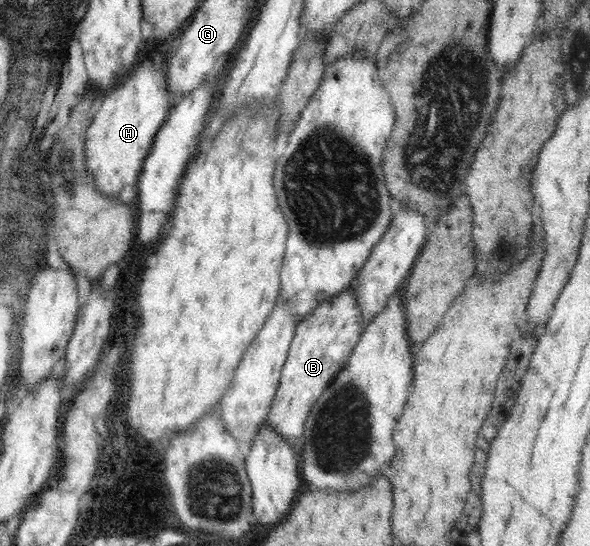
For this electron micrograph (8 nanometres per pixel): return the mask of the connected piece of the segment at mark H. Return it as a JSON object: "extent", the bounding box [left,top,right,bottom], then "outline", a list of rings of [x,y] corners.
{"extent":[84,59,169,200],"outline":[[[144,59],[136,62],[132,73],[102,98],[102,105],[91,119],[84,142],[84,163],[102,197],[120,200],[124,185],[136,187],[154,137],[169,112],[169,93],[166,71],[162,71],[158,65],[154,67],[149,59]]]}

